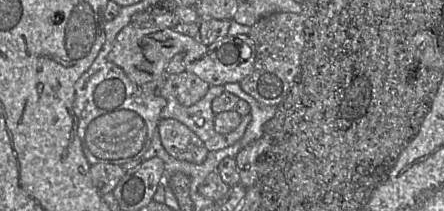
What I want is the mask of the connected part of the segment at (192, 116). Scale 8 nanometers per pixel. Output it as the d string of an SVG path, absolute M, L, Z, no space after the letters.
M166 76L160 96L167 104L161 111L161 119L171 118L183 123L203 141L209 152L229 147L242 139L251 122L251 115L243 116L240 125L231 133L226 135L217 133L214 128L215 113L212 110L212 102L224 91L226 91L224 86L210 86L202 99L192 106L185 107L177 99L177 87L167 82Z

